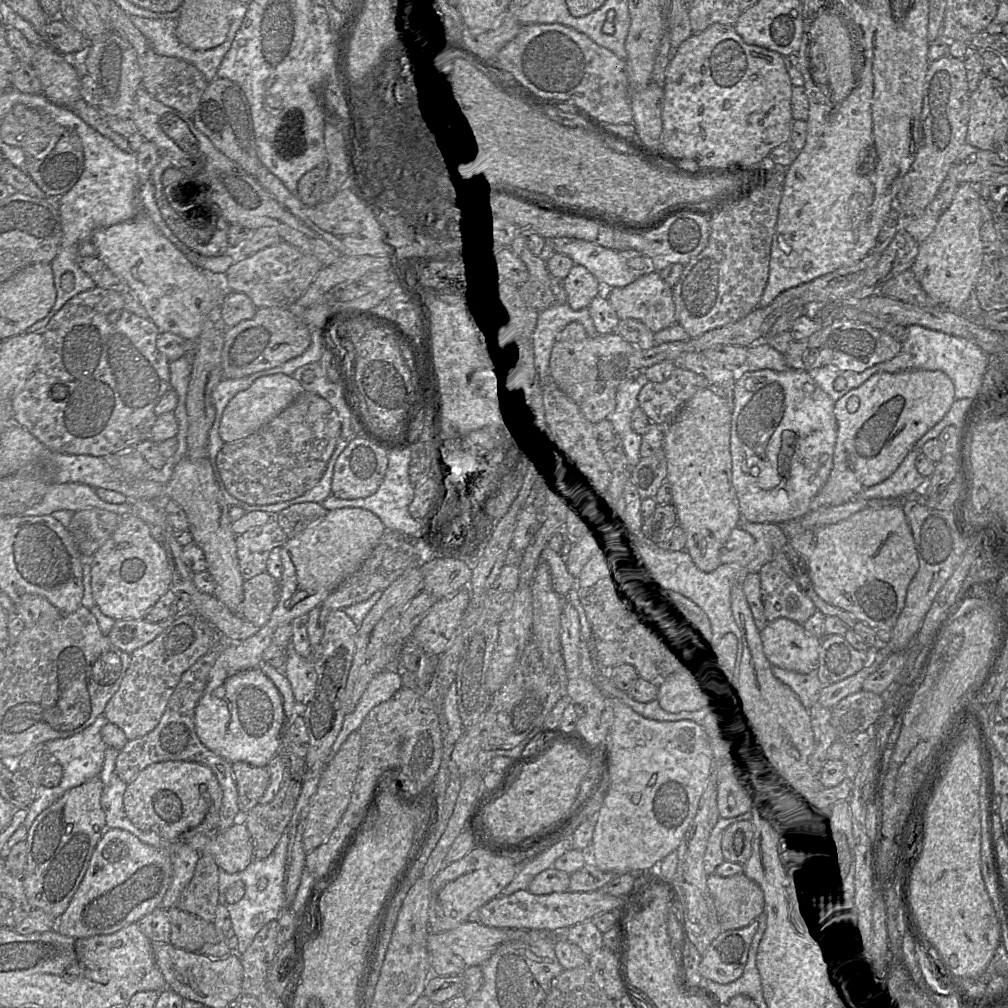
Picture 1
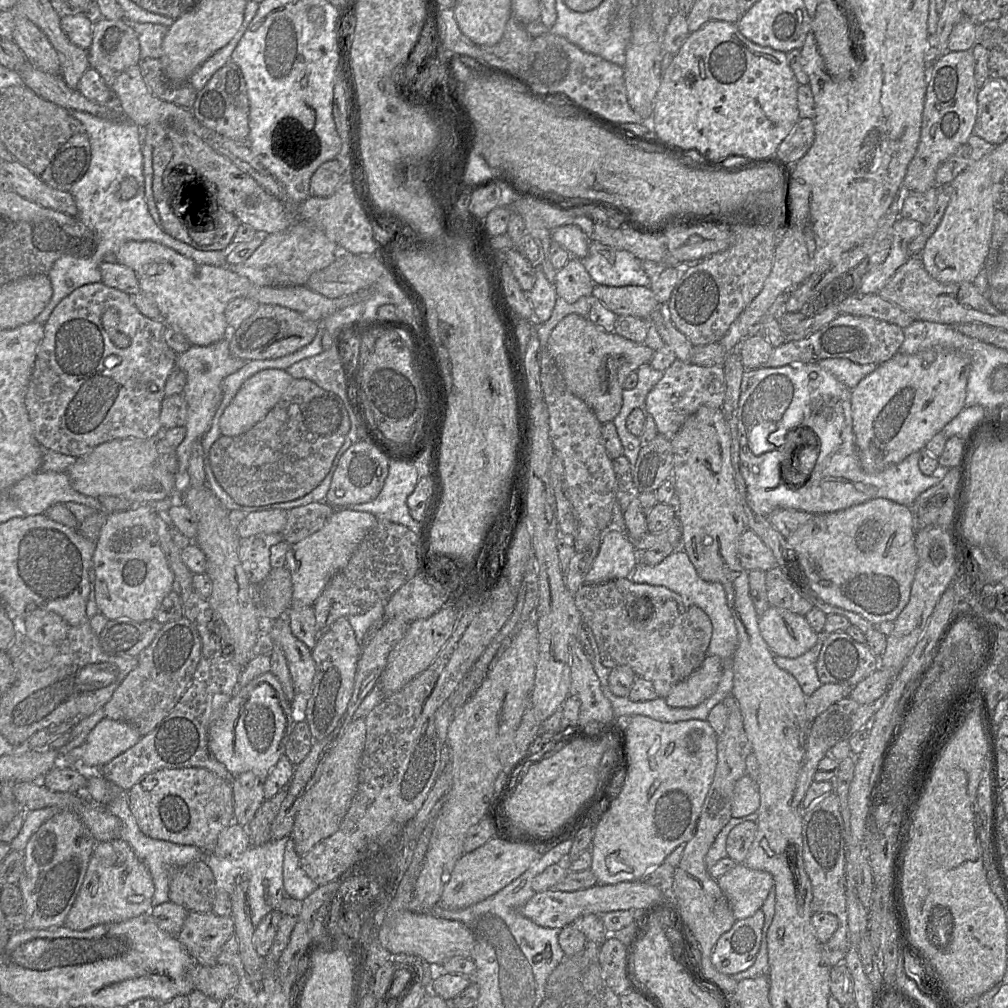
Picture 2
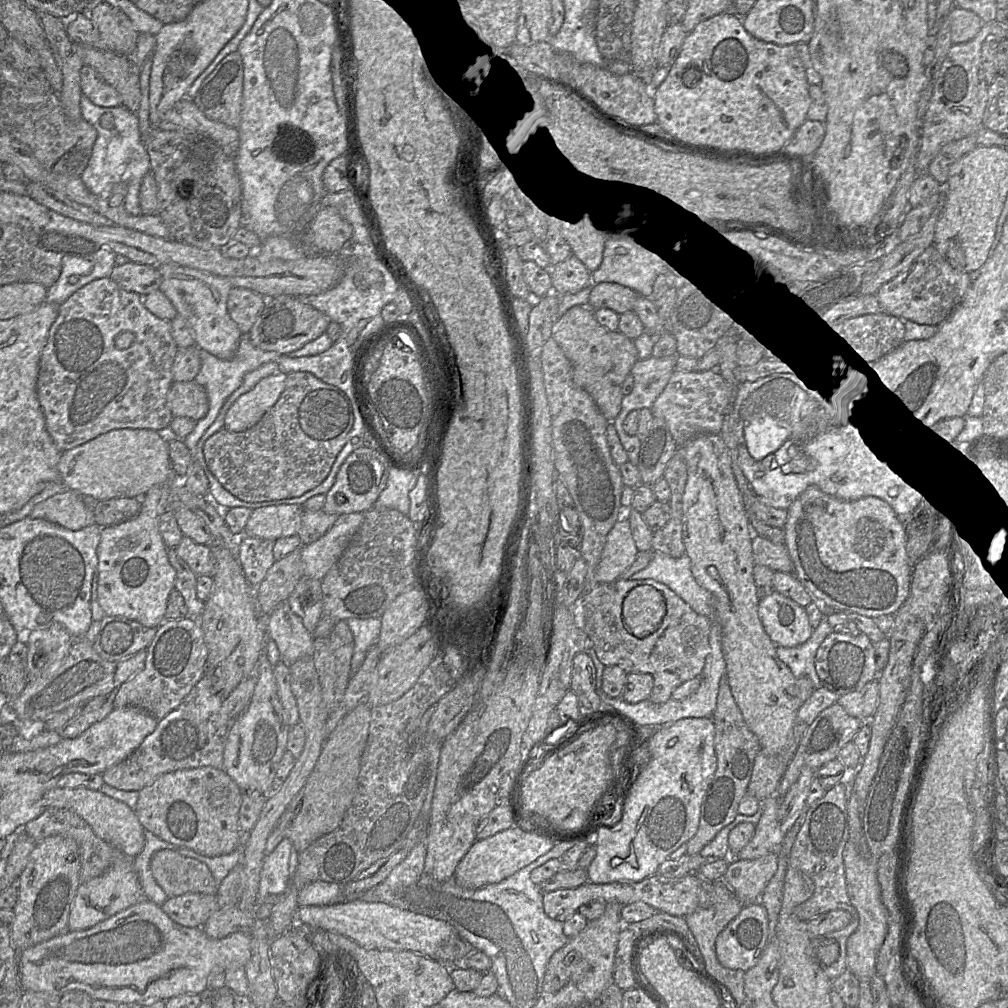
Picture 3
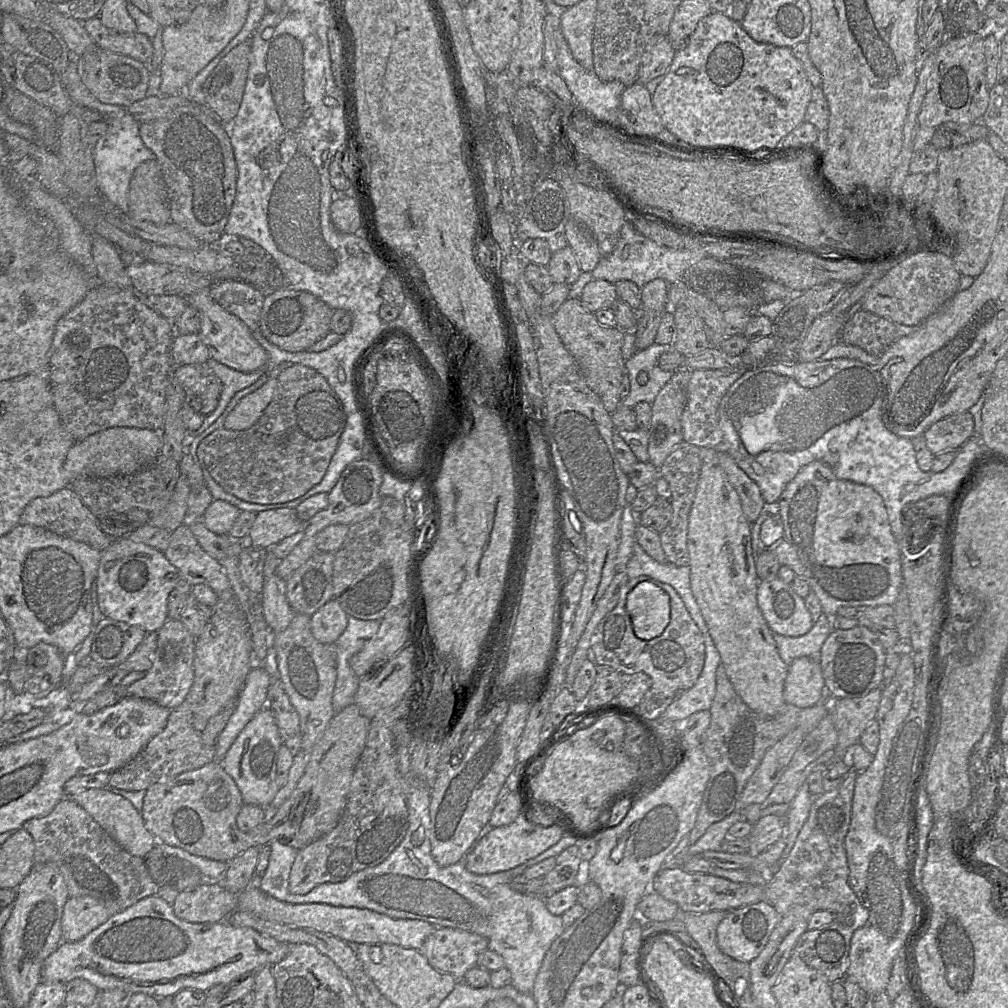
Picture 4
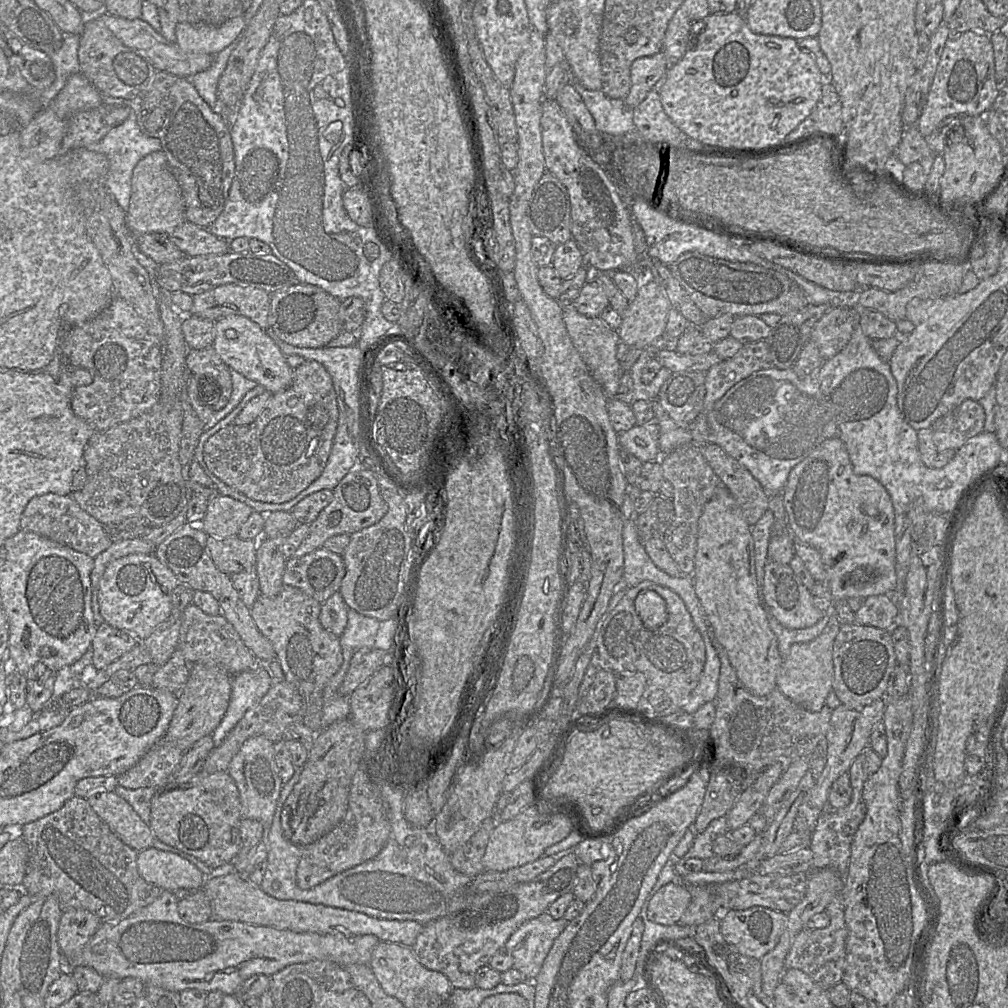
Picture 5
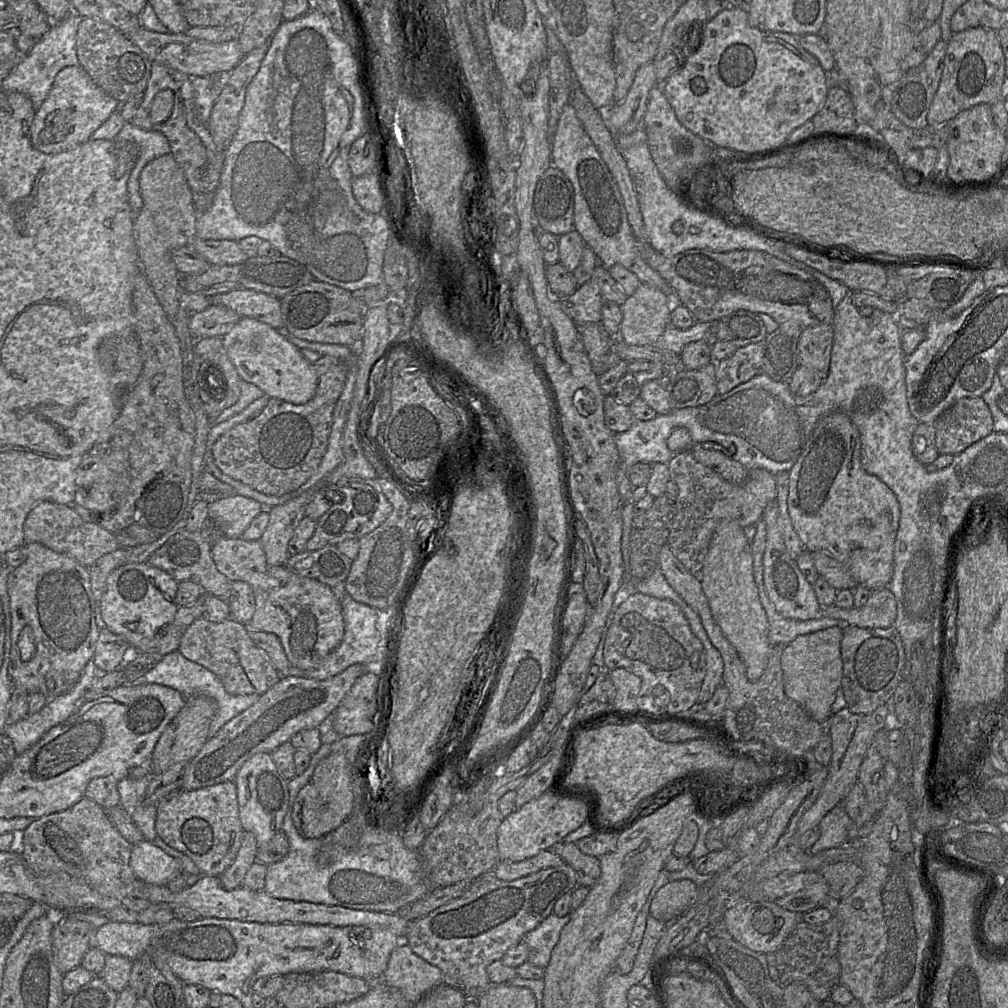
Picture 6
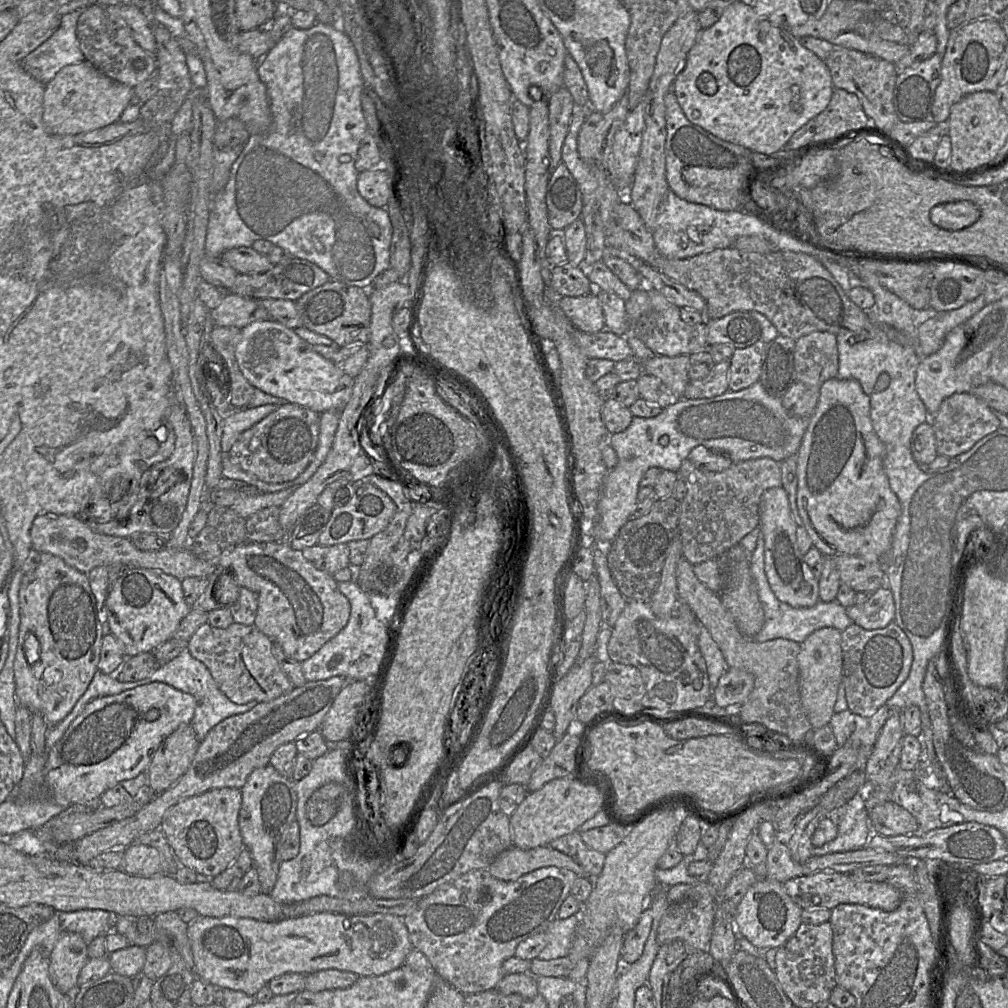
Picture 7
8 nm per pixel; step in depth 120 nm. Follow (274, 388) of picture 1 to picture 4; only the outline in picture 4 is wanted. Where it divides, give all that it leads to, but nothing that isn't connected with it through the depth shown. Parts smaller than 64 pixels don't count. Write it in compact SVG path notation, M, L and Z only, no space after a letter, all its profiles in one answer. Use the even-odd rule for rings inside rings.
M271 375L269 380L254 392L243 397L227 416L224 428L230 430L246 430L255 424L272 401L278 380Z

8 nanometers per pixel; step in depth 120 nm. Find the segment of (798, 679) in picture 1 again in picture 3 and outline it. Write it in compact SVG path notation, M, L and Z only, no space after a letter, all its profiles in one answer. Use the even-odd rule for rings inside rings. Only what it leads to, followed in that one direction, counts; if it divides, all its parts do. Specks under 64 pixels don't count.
M823 616L810 638L803 644L796 647L776 646L777 656L789 667L795 679L807 676L815 689L821 686L815 669L815 656L821 643L832 631L833 627L829 625L826 616Z

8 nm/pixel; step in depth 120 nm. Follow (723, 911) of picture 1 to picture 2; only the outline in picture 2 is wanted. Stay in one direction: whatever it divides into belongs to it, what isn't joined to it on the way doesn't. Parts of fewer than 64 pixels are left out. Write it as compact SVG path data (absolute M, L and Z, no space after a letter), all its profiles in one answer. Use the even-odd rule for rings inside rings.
M736 864L717 880L725 894L736 920L751 917L761 909L774 886L770 873Z

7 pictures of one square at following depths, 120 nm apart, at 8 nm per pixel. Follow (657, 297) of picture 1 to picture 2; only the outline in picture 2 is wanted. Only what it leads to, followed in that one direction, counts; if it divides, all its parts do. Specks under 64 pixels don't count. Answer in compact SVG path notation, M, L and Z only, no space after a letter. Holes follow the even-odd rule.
M595 285L592 296L617 316L635 316L648 323L652 312L662 305L656 299L650 286Z

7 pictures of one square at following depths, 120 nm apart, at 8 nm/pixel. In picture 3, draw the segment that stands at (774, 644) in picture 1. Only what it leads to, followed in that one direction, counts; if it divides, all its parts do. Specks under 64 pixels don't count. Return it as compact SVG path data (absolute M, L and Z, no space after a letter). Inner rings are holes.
M775 590L759 600L758 615L776 646L799 646L810 638L814 630L805 608Z

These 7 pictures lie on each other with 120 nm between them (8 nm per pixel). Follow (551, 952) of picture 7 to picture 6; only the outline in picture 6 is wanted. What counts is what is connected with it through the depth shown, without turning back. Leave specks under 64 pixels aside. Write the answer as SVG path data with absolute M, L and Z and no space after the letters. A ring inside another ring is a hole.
M554 913L545 918L534 930L526 933L522 939L527 944L527 961L545 968L551 958L551 952L559 941L563 927L570 921L570 913L558 917Z

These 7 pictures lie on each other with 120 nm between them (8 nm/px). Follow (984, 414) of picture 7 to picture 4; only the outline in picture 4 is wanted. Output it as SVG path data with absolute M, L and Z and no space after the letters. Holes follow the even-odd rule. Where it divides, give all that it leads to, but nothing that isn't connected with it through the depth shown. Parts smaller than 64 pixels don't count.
M969 411L948 416L931 425L923 434L933 455L958 450L974 435L974 419Z

